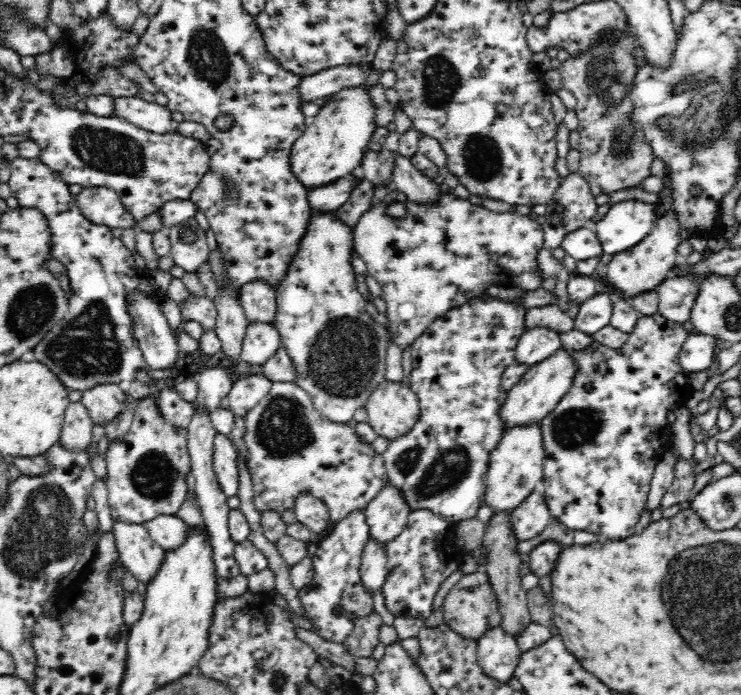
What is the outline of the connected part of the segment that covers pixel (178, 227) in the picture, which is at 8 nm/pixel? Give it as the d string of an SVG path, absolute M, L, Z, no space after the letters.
M194 218L172 225L169 229L170 255L185 272L195 270L208 258L207 235Z

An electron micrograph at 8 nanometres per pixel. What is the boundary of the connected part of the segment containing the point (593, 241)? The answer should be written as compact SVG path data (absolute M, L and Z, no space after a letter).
M585 227L568 234L561 243L561 248L574 260L588 260L600 257L603 247L593 227Z

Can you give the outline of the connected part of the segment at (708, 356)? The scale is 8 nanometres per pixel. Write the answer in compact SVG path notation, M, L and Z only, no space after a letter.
M691 330L678 355L680 368L688 374L709 369L715 357L716 342L713 336Z

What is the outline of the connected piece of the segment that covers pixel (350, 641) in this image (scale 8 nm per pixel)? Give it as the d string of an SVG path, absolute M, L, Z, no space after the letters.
M373 611L369 616L354 620L354 629L345 643L349 653L358 657L372 657L375 648L381 643L379 640L383 620L380 614Z

